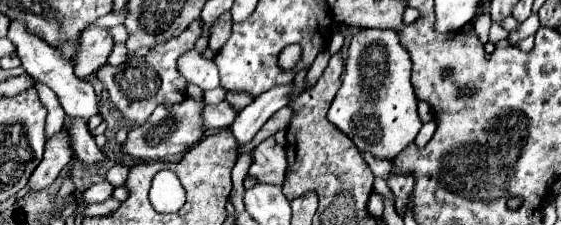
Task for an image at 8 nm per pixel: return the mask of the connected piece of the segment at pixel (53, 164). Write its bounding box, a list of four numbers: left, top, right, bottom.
[28,132,72,192]

